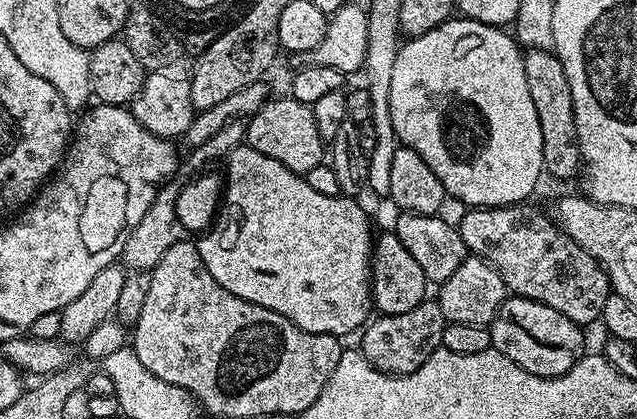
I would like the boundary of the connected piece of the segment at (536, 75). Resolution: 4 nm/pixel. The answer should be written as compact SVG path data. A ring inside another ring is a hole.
M548 49L529 50L524 56L524 79L528 79L528 92L536 106L536 119L540 119L543 170L554 177L570 177L573 173L575 176L579 172L582 156L578 150L572 91L560 59Z

